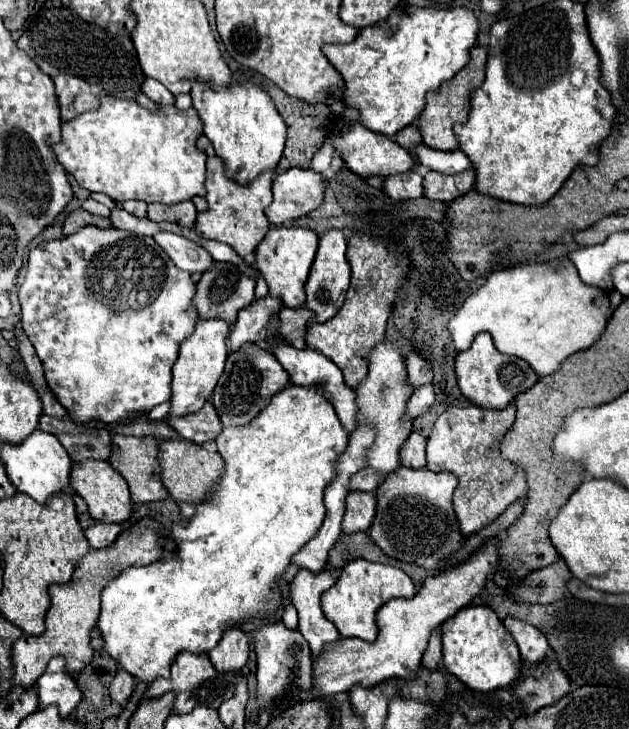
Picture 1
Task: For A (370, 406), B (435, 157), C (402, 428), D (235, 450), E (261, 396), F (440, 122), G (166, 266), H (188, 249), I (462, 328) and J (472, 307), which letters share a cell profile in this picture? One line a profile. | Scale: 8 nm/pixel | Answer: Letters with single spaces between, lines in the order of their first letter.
A C
B
D
E
F
G
H
I J

